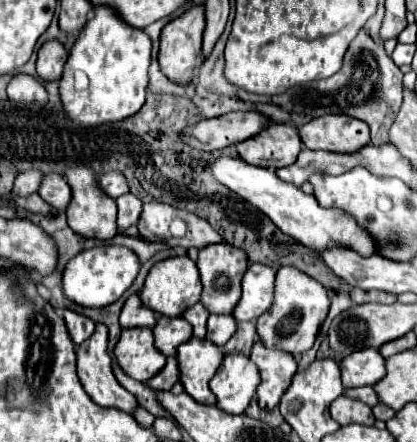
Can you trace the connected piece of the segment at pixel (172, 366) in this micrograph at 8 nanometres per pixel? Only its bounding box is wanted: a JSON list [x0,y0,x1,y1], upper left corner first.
[147,357,179,391]

